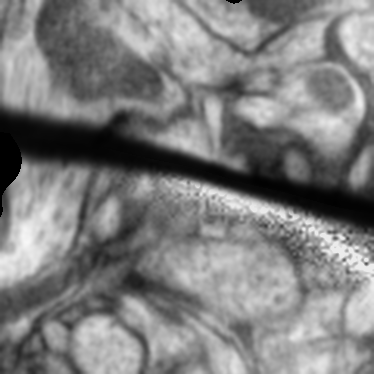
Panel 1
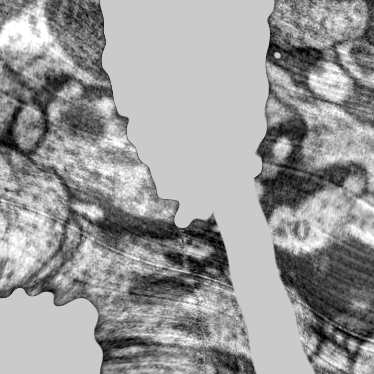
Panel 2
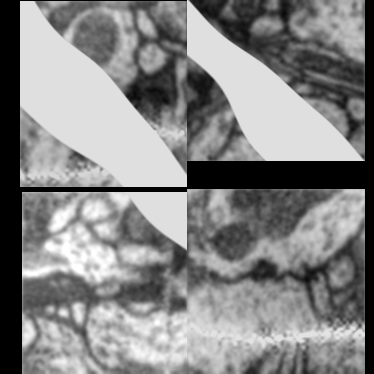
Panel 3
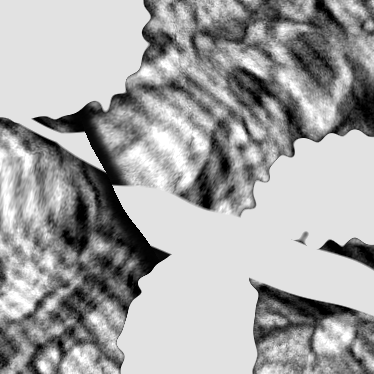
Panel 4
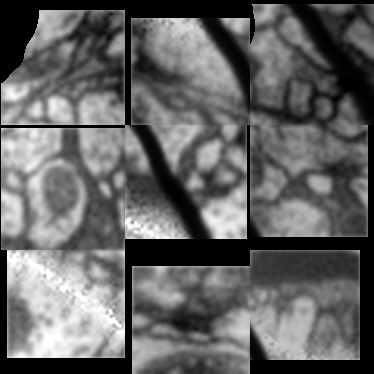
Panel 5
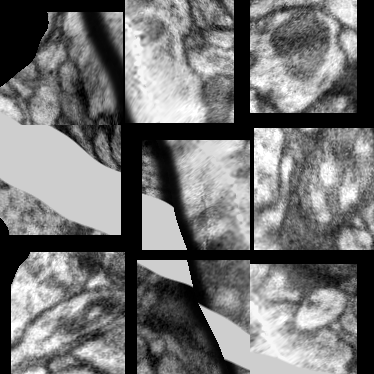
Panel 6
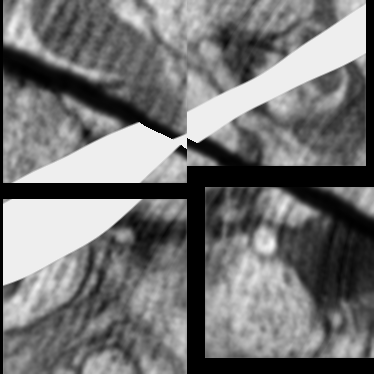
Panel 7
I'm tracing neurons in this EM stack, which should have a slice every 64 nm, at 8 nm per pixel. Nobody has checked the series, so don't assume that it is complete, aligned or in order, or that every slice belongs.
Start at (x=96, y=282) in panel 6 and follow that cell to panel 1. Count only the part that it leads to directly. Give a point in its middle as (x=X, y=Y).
(x=106, y=221)

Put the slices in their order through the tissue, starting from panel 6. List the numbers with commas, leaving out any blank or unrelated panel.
6, 4, 3, 1, 5, 7, 2

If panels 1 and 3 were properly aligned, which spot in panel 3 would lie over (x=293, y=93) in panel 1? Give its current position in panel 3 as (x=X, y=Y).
(x=123, y=41)

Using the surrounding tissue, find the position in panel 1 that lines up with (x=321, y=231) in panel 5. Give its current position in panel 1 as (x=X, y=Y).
(x=210, y=153)

